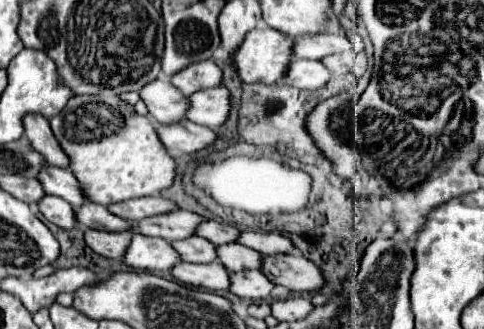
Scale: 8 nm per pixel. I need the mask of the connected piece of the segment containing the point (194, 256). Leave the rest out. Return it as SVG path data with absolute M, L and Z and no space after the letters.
M193 235L193 237L181 239L181 241L173 241L171 245L179 253L181 261L187 261L187 263L213 263L213 261L217 261L215 245L203 237Z

